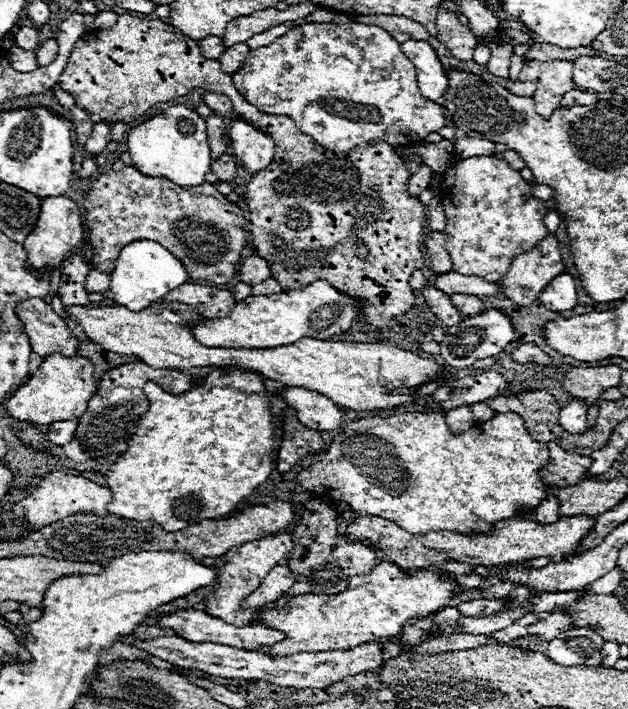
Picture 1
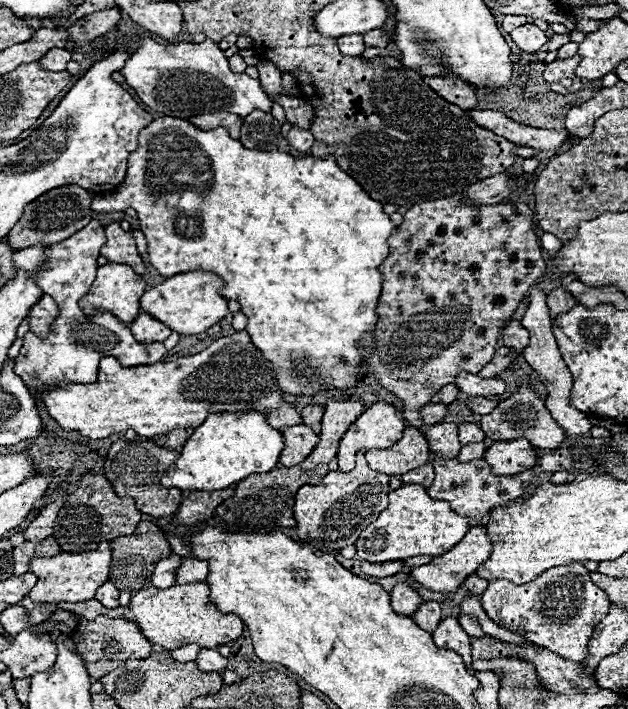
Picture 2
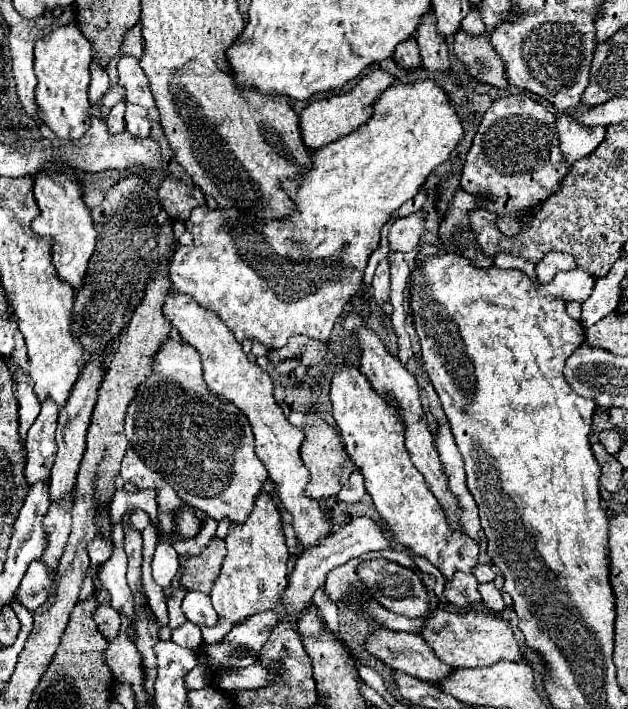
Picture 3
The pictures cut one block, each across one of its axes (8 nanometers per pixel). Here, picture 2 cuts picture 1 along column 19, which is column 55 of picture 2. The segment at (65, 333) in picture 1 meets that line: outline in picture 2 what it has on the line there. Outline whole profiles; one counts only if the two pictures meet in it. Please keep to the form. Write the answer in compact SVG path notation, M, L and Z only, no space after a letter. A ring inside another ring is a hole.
M42 296L30 310L28 310L28 318L30 318L30 330L34 334L46 336L50 324L54 322L54 318L58 316L58 306L50 296Z

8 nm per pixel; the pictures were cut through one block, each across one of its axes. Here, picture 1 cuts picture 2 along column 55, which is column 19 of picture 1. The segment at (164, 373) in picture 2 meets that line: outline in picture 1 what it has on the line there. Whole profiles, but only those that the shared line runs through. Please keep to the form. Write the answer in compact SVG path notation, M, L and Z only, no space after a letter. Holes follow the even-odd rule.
M58 352L44 358L44 362L30 374L28 382L22 384L12 398L6 400L6 410L18 418L26 420L34 426L58 422L58 420L76 420L86 408L88 400L96 394L96 378L94 366L84 356L62 356Z

